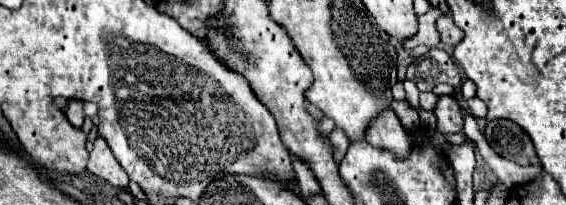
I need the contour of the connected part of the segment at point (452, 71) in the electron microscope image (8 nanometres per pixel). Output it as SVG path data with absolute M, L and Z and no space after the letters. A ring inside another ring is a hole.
M431 48L427 54L415 58L409 64L407 78L413 80L421 92L431 92L433 86L441 82L457 88L463 80L463 72L445 50Z

